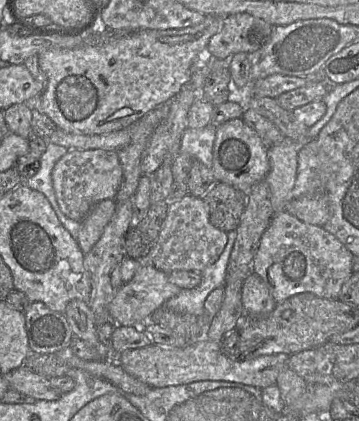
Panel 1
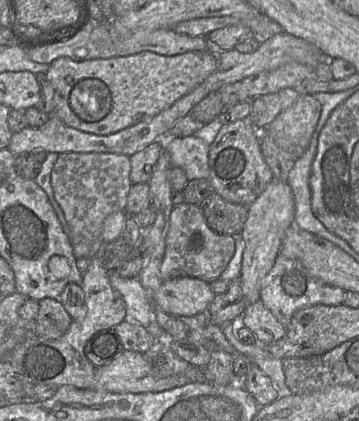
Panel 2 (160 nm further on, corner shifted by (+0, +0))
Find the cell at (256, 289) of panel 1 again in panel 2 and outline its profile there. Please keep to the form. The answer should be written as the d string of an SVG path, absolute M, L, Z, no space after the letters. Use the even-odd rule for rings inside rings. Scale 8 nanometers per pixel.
M261 300L247 305L238 322L253 332L262 345L281 339L286 331L286 328L265 307Z

